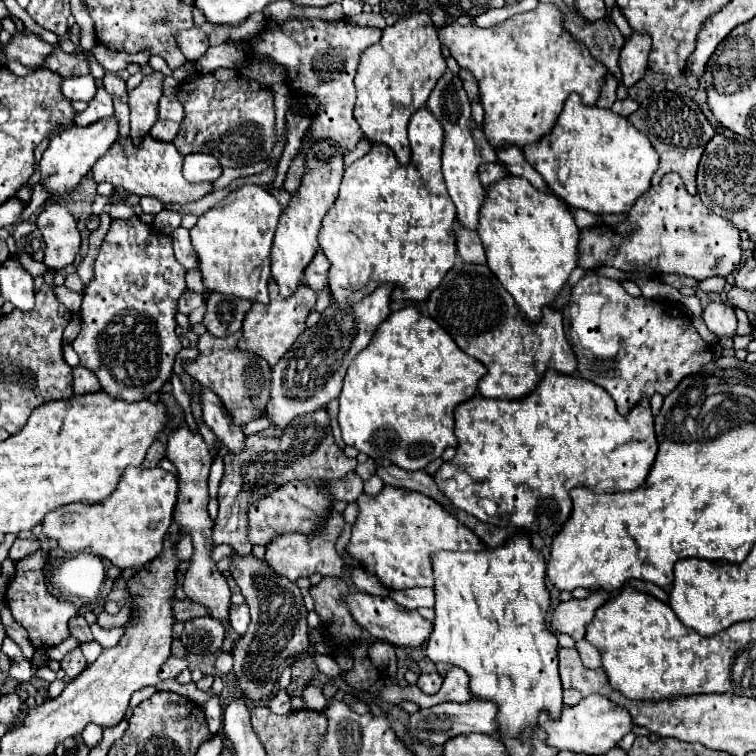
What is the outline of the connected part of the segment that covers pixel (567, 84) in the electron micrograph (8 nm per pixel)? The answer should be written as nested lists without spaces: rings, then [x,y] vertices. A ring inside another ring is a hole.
[[[540,2],[536,10],[516,14],[492,28],[476,28],[472,24],[460,26],[458,22],[452,22],[440,30],[440,42],[446,44],[456,62],[462,68],[468,68],[478,80],[480,102],[484,106],[482,128],[494,148],[500,148],[504,144],[514,144],[522,148],[526,144],[540,140],[544,134],[550,132],[552,124],[562,112],[564,100],[572,92],[578,92],[584,104],[596,104],[608,70],[590,56],[588,48],[582,42],[578,42],[568,30],[564,30],[562,22],[564,12],[558,6]]]

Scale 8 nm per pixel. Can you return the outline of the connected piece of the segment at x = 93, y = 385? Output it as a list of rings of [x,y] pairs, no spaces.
[[[76,366],[74,370],[74,394],[80,396],[80,394],[94,394],[94,392],[100,392],[100,382],[98,378],[94,376],[94,372],[82,368],[82,366]]]

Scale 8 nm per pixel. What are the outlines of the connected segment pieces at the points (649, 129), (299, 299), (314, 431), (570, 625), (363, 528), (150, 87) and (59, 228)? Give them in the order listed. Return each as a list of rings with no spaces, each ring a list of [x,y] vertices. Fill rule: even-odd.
[[[652,84],[650,90],[640,98],[640,106],[628,120],[648,136],[654,150],[660,156],[660,166],[652,176],[652,184],[658,184],[666,172],[678,172],[690,194],[696,194],[696,168],[704,146],[716,134],[714,126],[706,120],[700,106],[686,92],[664,90],[660,84]]]
[[[274,280],[268,282],[268,292],[270,292],[270,304],[264,306],[254,302],[250,312],[246,314],[242,326],[242,340],[238,342],[238,346],[242,350],[262,356],[268,364],[276,364],[276,360],[280,360],[280,356],[284,356],[284,352],[288,352],[288,348],[296,342],[296,336],[300,336],[300,332],[306,330],[304,322],[316,304],[316,294],[306,284],[300,284],[300,288],[296,288],[292,296],[282,298]]]
[[[324,408],[310,412],[308,416],[298,416],[288,424],[288,428],[270,428],[258,434],[246,436],[244,448],[238,454],[228,452],[224,456],[224,476],[218,488],[218,504],[220,512],[212,528],[214,544],[230,544],[236,546],[238,554],[250,554],[252,546],[246,540],[248,506],[274,492],[278,486],[292,480],[338,480],[344,478],[346,472],[356,468],[356,460],[348,458],[334,442],[330,418]]]
[[[592,592],[588,598],[572,598],[560,602],[552,614],[552,630],[558,634],[568,634],[574,640],[582,640],[586,624],[592,620],[594,612],[608,600],[606,592]]]
[[[384,486],[380,494],[368,496],[362,494],[358,500],[358,516],[356,522],[352,524],[352,538],[346,546],[348,554],[360,562],[360,566],[366,572],[372,572],[378,576],[378,580],[392,590],[404,590],[404,588],[414,588],[414,586],[434,586],[434,576],[432,576],[432,564],[430,564],[430,554],[438,550],[484,550],[484,544],[480,538],[466,528],[456,516],[446,512],[436,500],[414,492],[406,488],[394,488],[394,486]]]
[[[154,72],[152,76],[144,76],[142,84],[128,94],[130,104],[130,138],[138,148],[142,140],[148,136],[152,124],[158,120],[158,100],[162,96],[162,74]]]
[[[48,204],[34,224],[46,244],[44,264],[50,270],[64,270],[70,266],[80,250],[80,232],[68,208],[64,204]]]

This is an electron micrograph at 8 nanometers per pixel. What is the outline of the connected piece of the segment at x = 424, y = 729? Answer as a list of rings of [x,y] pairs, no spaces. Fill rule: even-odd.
[[[470,700],[464,704],[458,702],[442,702],[432,708],[420,708],[416,714],[410,716],[408,732],[420,740],[430,740],[432,744],[446,744],[450,738],[460,736],[460,734],[470,734],[470,732],[482,732],[496,736],[500,734],[498,724],[496,724],[496,704],[490,700]]]

